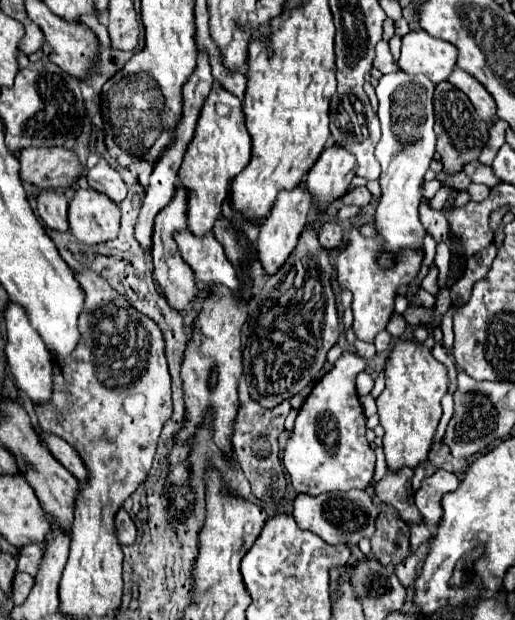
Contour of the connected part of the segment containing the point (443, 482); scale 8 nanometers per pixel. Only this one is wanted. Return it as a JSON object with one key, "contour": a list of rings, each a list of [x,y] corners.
{"contour":[[[437,470],[433,476],[425,478],[419,486],[419,490],[415,492],[415,504],[421,512],[421,516],[425,518],[425,522],[431,524],[439,524],[441,520],[441,496],[445,492],[453,492],[459,486],[459,480],[453,472],[447,470]]]}

